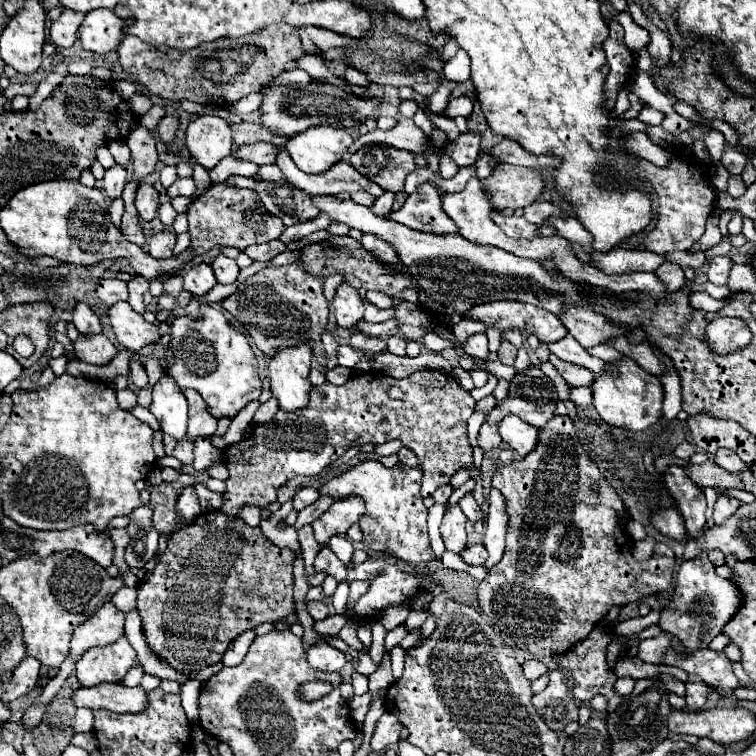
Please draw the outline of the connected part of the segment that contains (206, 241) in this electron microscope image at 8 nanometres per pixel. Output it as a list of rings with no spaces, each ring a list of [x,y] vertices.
[[[212,184],[204,194],[192,200],[188,208],[188,224],[192,236],[192,250],[202,254],[216,244],[234,246],[244,250],[250,244],[264,244],[276,240],[284,232],[284,224],[280,218],[274,218],[264,210],[260,196],[248,188],[230,188],[226,184]]]

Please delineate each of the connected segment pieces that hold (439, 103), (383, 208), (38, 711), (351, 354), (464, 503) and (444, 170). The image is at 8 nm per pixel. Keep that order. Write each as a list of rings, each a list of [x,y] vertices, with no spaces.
[[[444,80],[444,82],[442,82],[442,86],[440,86],[432,96],[430,96],[430,102],[428,102],[428,98],[426,98],[426,108],[428,108],[428,112],[430,112],[430,114],[437,116],[443,115],[443,111],[446,106],[448,106],[448,102],[450,102],[450,95],[454,86],[456,86],[454,82]]]
[[[384,192],[380,198],[376,198],[376,202],[372,204],[372,212],[376,216],[388,216],[392,212],[392,204],[394,204],[394,194],[392,192]]]
[[[30,706],[22,716],[22,726],[24,728],[36,728],[44,716],[44,710],[46,710],[46,706]]]
[[[340,346],[340,348],[338,348],[338,364],[340,364],[340,366],[354,368],[354,366],[362,360],[362,356],[366,356],[364,350],[356,350],[356,348],[352,348],[352,346]]]
[[[466,492],[464,494],[464,498],[460,498],[460,502],[458,502],[458,506],[460,506],[460,510],[466,514],[466,518],[468,520],[472,520],[472,522],[476,522],[476,520],[482,520],[482,510],[480,510],[480,506],[476,504],[476,500],[474,500],[474,494],[472,492]]]
[[[438,150],[440,152],[440,176],[454,176],[456,174],[456,170],[458,170],[458,164],[448,156],[448,154],[444,154],[442,150]]]

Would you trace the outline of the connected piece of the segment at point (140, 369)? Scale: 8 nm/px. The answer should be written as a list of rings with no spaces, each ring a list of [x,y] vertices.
[[[130,360],[130,374],[134,380],[140,380],[136,386],[138,388],[146,388],[148,384],[148,376],[144,366],[138,362],[138,360]]]

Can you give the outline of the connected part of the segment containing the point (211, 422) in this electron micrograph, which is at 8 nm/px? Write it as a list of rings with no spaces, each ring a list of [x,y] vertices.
[[[184,390],[188,400],[188,434],[196,436],[212,436],[216,432],[216,418],[208,414],[204,400],[196,390]]]

